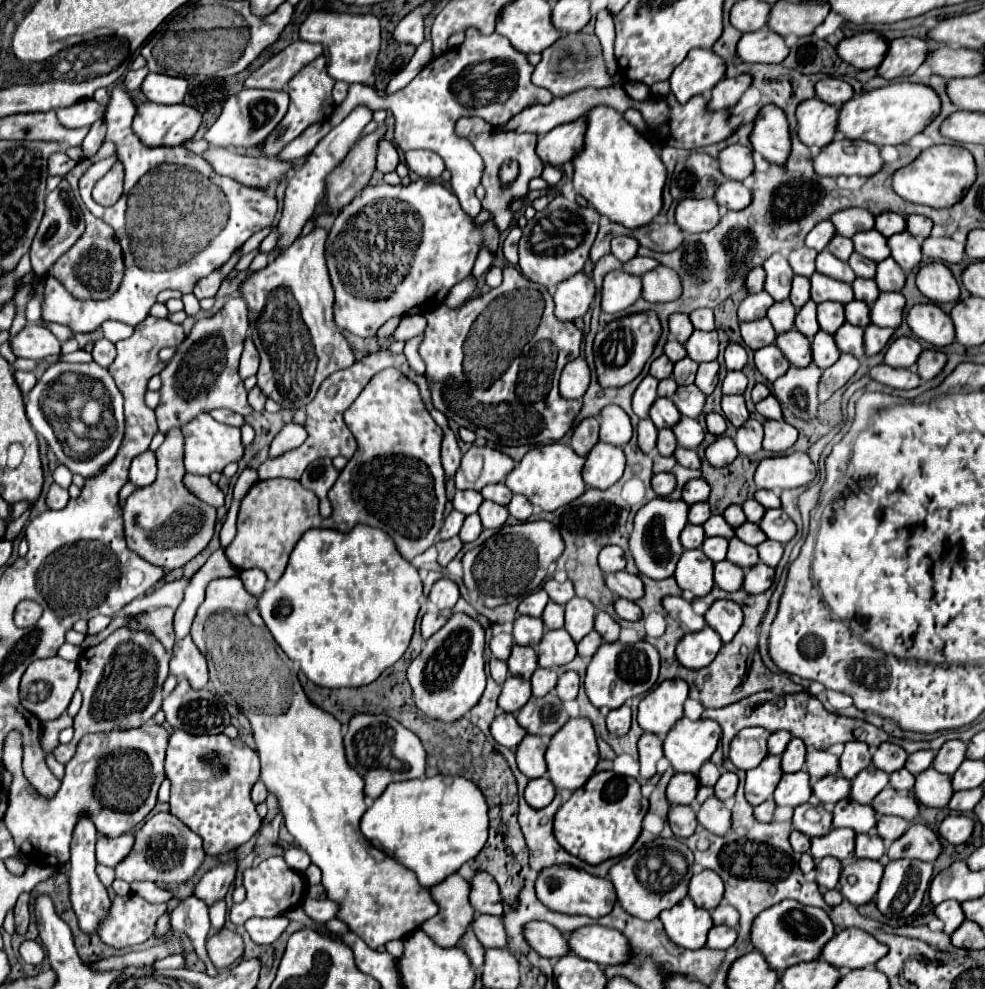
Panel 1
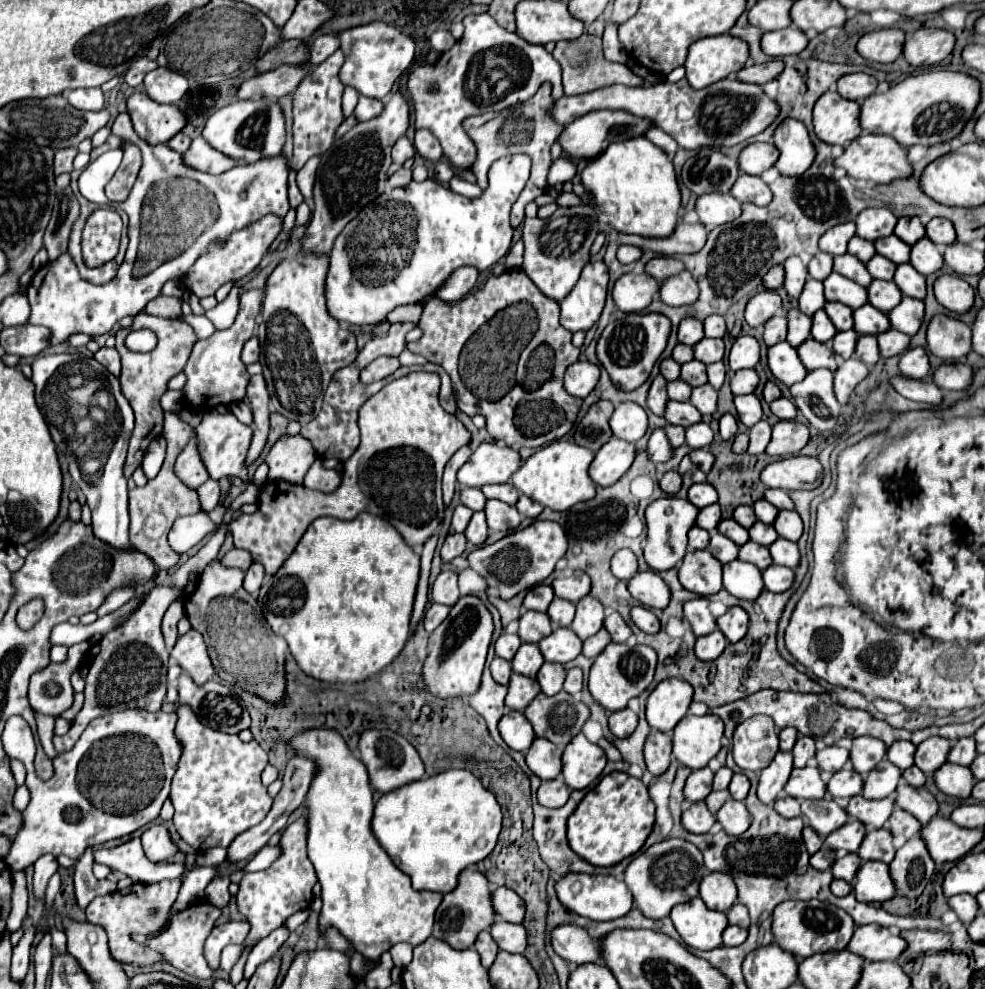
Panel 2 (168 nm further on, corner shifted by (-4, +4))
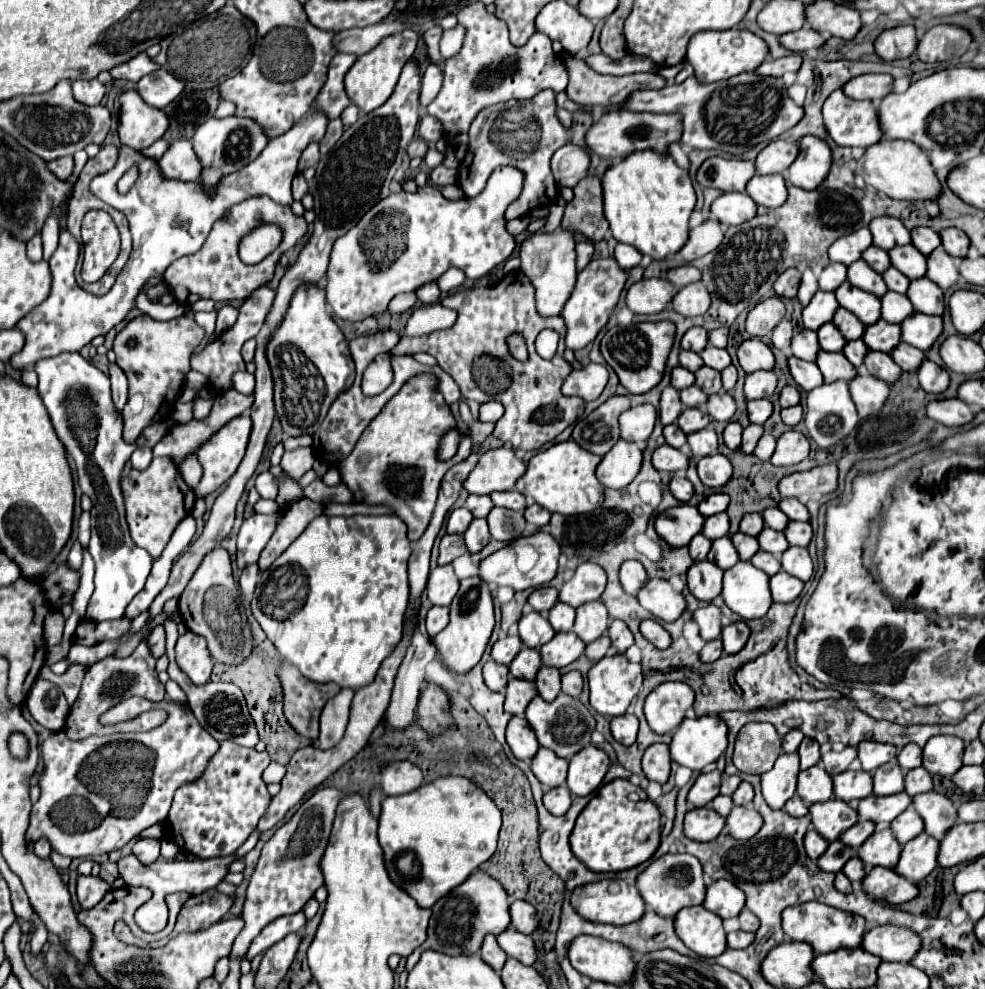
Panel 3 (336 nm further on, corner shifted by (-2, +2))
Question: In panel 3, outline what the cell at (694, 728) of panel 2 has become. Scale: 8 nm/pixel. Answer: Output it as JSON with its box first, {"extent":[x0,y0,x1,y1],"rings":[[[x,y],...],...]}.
{"extent":[670,716,728,772],"rings":[[[702,716],[696,720],[686,718],[672,738],[670,756],[680,766],[686,766],[686,768],[700,772],[704,766],[716,762],[724,754],[726,746],[728,746],[728,728],[720,716]]]}

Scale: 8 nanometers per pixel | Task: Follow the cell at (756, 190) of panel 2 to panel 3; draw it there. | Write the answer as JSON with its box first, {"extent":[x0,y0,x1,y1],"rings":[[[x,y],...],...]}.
{"extent":[746,174,786,208],"rings":[[[772,174],[772,176],[754,176],[748,186],[746,192],[750,194],[750,198],[764,208],[778,208],[786,202],[786,178],[782,174]]]}

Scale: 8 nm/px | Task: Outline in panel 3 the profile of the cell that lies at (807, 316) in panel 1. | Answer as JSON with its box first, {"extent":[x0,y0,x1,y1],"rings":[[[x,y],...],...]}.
{"extent":[818,322,846,352],"rings":[[[832,322],[824,324],[818,330],[818,340],[820,340],[822,350],[826,352],[840,352],[846,346],[846,338],[840,334],[840,330]]]}

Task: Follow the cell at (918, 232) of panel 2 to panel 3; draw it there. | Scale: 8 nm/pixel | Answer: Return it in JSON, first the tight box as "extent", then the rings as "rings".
{"extent":[912,228,942,256],"rings":[[[914,228],[912,230],[912,244],[924,254],[928,256],[930,252],[934,252],[934,248],[942,246],[942,240],[940,240],[940,234],[930,230],[930,228]]]}

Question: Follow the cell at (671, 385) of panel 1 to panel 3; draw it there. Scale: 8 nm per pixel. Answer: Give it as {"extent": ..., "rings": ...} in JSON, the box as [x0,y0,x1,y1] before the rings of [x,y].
{"extent":[680,386,708,408],"rings":[[[692,386],[692,388],[684,388],[680,390],[680,398],[682,398],[682,404],[686,408],[704,408],[708,396],[698,388],[698,386]]]}

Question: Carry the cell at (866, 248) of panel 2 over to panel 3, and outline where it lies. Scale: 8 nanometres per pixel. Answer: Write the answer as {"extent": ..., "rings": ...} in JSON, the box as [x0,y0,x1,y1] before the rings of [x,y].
{"extent":[862,246,892,274],"rings":[[[870,246],[870,248],[862,254],[862,258],[864,258],[864,260],[870,264],[870,268],[874,268],[878,274],[886,272],[886,268],[892,266],[888,252],[882,250],[882,248],[878,248],[878,246]]]}

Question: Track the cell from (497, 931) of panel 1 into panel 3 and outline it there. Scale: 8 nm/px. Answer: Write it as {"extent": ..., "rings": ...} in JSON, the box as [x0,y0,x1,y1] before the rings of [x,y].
{"extent":[498,928,536,966],"rings":[[[508,928],[506,932],[498,934],[498,944],[510,958],[516,958],[526,966],[532,966],[536,962],[534,940],[526,934],[520,934],[514,928]]]}

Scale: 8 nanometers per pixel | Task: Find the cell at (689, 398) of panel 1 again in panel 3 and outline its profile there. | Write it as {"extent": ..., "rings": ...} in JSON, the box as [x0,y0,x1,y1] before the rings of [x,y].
{"extent":[706,392,736,422],"rings":[[[720,392],[710,396],[710,400],[706,402],[706,412],[718,422],[730,422],[736,412],[736,402],[728,392]]]}

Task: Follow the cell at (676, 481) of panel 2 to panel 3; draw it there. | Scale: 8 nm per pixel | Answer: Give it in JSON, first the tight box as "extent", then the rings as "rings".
{"extent":[670,478,694,502],"rings":[[[674,478],[670,482],[670,492],[680,500],[680,502],[688,502],[694,494],[694,486],[688,478]]]}

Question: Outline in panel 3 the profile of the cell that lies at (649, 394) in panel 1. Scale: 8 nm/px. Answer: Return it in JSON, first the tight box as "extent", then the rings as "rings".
{"extent":[660,386,684,426],"rings":[[[668,386],[664,392],[662,392],[662,398],[660,398],[660,422],[664,426],[672,424],[678,420],[678,416],[682,414],[684,406],[680,402],[680,392],[672,386]]]}

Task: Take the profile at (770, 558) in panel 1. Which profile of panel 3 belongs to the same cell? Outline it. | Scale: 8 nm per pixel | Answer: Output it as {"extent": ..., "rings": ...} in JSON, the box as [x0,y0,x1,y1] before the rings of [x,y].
{"extent":[782,546,814,582],"rings":[[[790,546],[782,558],[782,570],[788,572],[790,576],[796,576],[800,578],[802,582],[808,582],[814,574],[814,564],[812,564],[812,558],[808,554],[806,548],[798,548],[798,546]]]}

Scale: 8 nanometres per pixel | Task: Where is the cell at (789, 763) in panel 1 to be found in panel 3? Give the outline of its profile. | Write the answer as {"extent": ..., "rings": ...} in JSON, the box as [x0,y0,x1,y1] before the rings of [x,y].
{"extent":[798,738,820,770],"rings":[[[804,738],[800,748],[798,748],[798,754],[800,754],[800,766],[802,770],[808,770],[810,766],[818,764],[820,762],[820,744],[816,740],[810,740],[810,738]]]}

